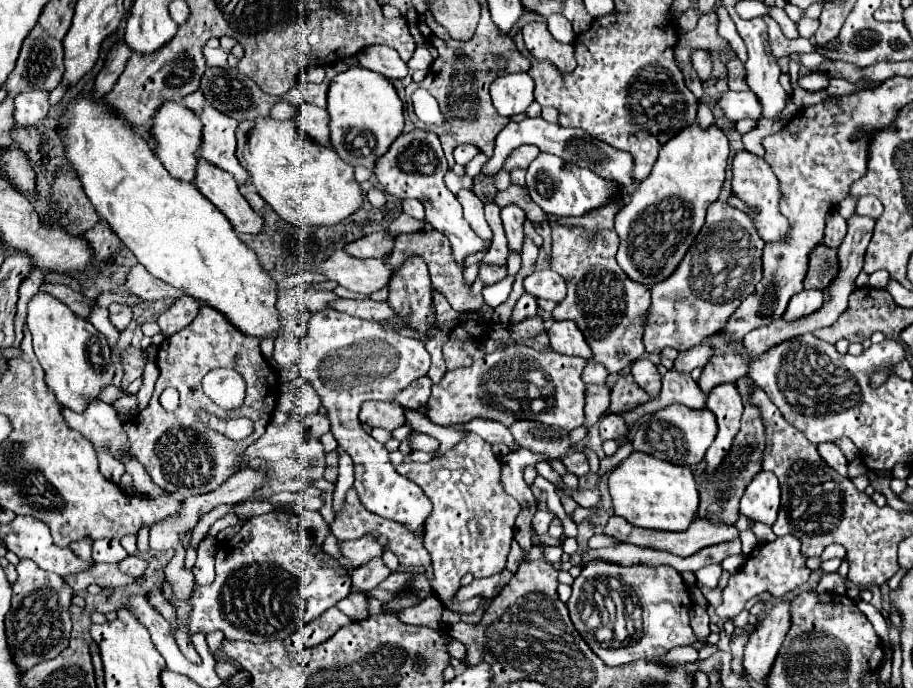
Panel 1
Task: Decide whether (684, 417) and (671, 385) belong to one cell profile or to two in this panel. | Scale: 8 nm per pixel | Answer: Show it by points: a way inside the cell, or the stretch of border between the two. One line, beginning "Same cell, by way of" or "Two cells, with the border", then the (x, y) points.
Two cells, with the border (634, 428), (645, 415), (657, 412), (662, 408), (667, 408), (672, 404), (683, 404), (691, 409), (707, 407)

